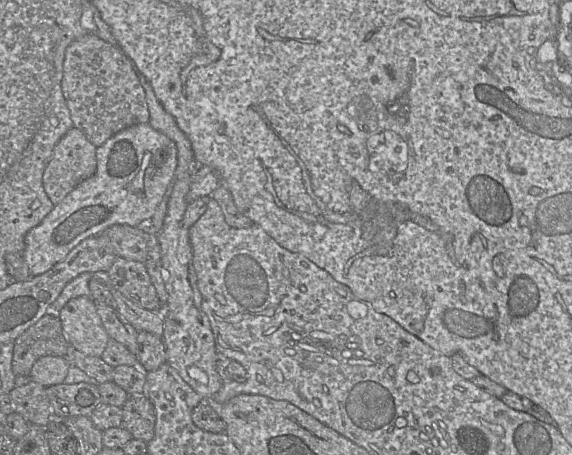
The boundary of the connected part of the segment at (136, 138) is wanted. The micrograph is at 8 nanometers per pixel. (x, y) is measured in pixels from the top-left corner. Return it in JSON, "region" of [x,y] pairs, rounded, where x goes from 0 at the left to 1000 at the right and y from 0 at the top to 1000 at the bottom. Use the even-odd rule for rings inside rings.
{"region":[[[260,270],[199,295],[168,327],[166,380],[142,400],[44,519],[40,567],[56,609],[87,593],[145,527],[201,492],[260,497],[311,363],[308,319]]]}

